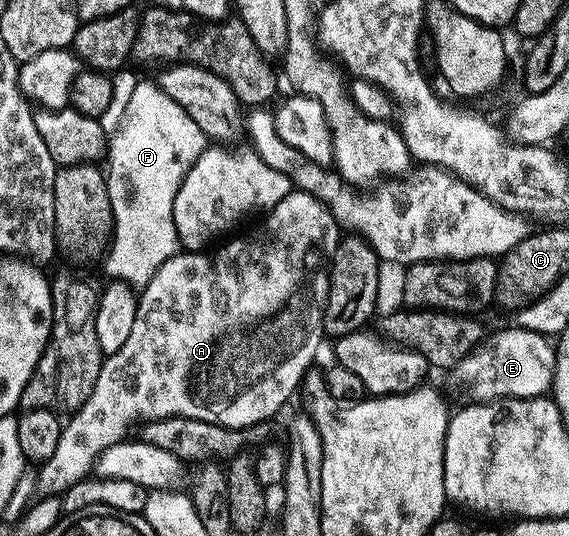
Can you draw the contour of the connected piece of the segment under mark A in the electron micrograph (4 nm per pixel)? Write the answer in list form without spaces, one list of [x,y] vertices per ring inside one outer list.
[[[293,190],[277,206],[273,206],[262,217],[263,228],[255,232],[255,236],[243,236],[240,240],[231,240],[224,248],[216,250],[212,256],[203,250],[183,250],[168,258],[151,275],[150,282],[144,286],[138,295],[139,309],[136,311],[136,322],[129,338],[116,353],[108,355],[101,366],[101,374],[97,378],[97,386],[93,386],[93,394],[79,408],[78,412],[70,417],[71,420],[62,425],[60,441],[56,453],[41,464],[35,477],[35,490],[40,497],[55,498],[65,494],[77,482],[88,479],[87,472],[96,467],[99,456],[109,450],[114,444],[122,444],[128,439],[134,424],[146,425],[150,421],[172,419],[175,416],[200,419],[201,422],[215,423],[217,426],[229,428],[249,429],[255,424],[270,421],[284,411],[283,403],[291,395],[300,391],[303,375],[315,362],[315,351],[319,348],[319,339],[324,339],[323,308],[327,304],[327,285],[329,257],[336,249],[337,241],[341,236],[341,229],[335,223],[330,211],[312,193],[302,190]]]

